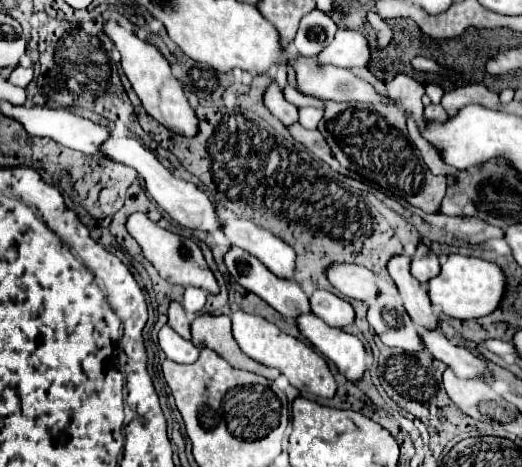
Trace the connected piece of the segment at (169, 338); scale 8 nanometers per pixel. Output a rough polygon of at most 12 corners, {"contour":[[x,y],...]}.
{"contour":[[173,328],[159,330],[159,346],[169,360],[191,364],[199,350]]}

